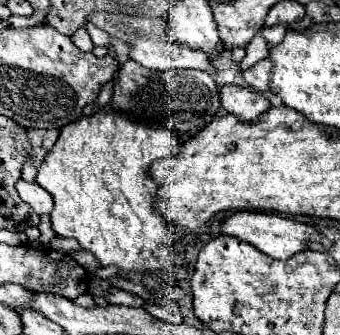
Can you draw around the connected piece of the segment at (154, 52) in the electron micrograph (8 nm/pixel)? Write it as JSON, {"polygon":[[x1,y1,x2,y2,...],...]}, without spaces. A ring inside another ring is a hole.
{"polygon":[[141,38,141,42,133,42,131,58,151,70,195,68,195,70,215,72,209,56,203,50,193,50,181,44,165,44,159,40]]}

